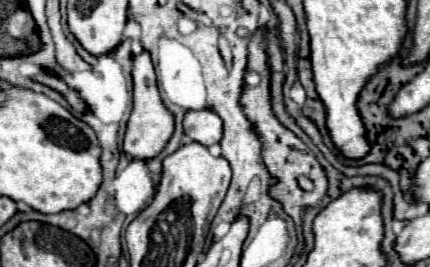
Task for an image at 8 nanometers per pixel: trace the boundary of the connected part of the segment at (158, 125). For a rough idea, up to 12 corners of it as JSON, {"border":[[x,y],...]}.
{"border":[[148,52],[134,58],[122,150],[152,160],[174,132]]}

